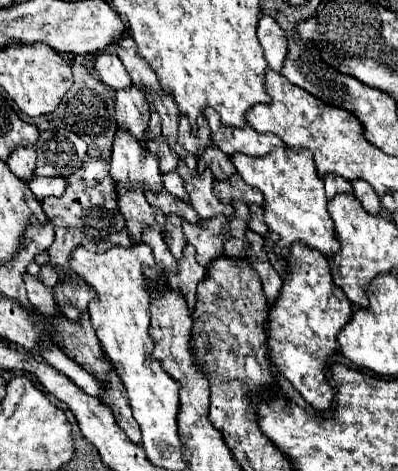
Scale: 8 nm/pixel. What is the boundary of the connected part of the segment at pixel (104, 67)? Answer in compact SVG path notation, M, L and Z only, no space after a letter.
M106 51L98 53L94 69L96 69L98 77L114 89L126 89L132 85L132 79L116 53L106 53Z

